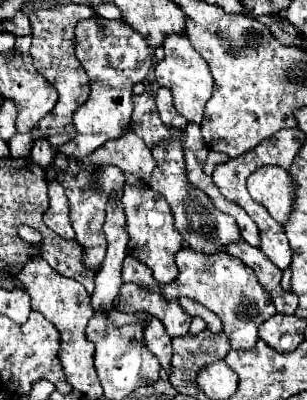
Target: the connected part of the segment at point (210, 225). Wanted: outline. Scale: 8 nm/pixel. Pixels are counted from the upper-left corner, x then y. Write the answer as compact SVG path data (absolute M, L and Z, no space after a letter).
M172 135L172 137L156 143L152 147L152 155L156 159L156 167L150 177L150 187L154 191L158 191L160 195L164 195L164 199L168 201L168 205L174 213L176 229L180 231L180 235L184 237L184 241L188 243L190 249L210 255L210 253L222 251L230 241L240 239L236 221L230 215L218 211L214 207L214 203L210 201L210 197L204 191L192 187L192 183L188 181L184 153L182 153L182 135Z

